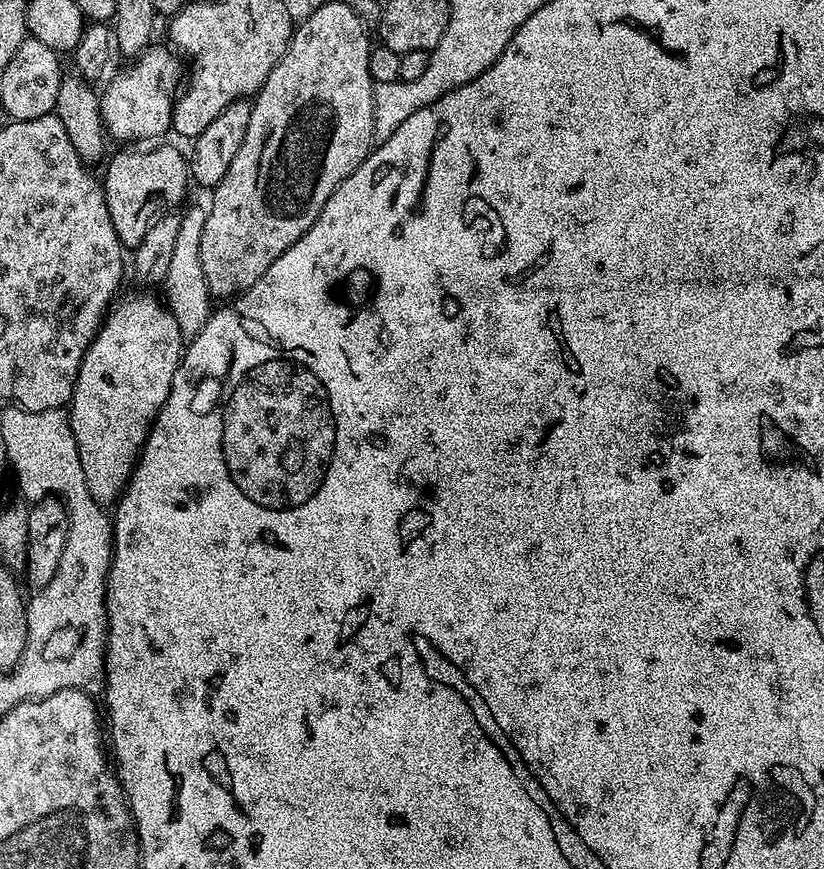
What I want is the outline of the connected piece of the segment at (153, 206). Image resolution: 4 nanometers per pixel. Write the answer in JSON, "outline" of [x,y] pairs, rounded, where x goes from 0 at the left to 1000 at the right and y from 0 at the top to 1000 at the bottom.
{"outline":[[[204,166],[195,170],[180,170],[176,175],[146,175],[133,184],[130,185],[131,199],[124,203],[133,255],[138,255],[147,282],[152,287],[164,288],[172,274],[177,274],[177,265],[187,260],[193,249],[214,242],[214,238],[217,241],[225,234],[223,224],[231,213],[231,189],[225,176],[222,180]]]}

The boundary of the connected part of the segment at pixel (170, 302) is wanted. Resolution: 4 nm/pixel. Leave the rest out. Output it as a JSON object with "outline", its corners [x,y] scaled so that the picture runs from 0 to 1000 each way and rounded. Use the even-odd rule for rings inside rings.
{"outline":[[[245,234],[234,239],[225,238],[218,249],[216,274],[211,277],[211,292],[208,295],[206,311],[201,311],[201,320],[197,328],[198,349],[201,358],[209,362],[209,368],[216,373],[220,388],[239,387],[250,375],[254,364],[260,358],[258,346],[255,344],[250,315],[245,315],[245,265],[250,265],[252,241]],[[225,243],[225,244],[223,244]],[[254,345],[254,346],[252,346]]]}

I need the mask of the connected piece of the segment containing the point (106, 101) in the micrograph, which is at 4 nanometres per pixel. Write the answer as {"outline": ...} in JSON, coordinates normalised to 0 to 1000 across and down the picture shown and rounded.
{"outline":[[[188,51],[169,61],[157,72],[161,74],[148,79],[120,107],[124,146],[135,160],[180,161],[208,148],[209,122],[221,101],[220,66],[208,54]]]}

